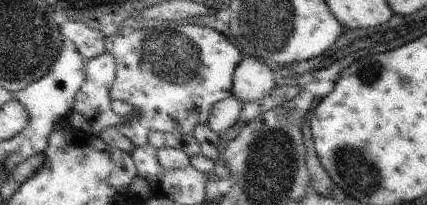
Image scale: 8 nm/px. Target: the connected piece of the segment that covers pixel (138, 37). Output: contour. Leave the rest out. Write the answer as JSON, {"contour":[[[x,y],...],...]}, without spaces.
{"contour":[[[149,20],[149,28],[141,28],[141,30],[137,31],[129,31],[126,32],[122,36],[109,36],[104,38],[106,51],[109,54],[113,54],[117,65],[116,65],[116,78],[114,84],[112,85],[112,90],[110,91],[111,99],[123,100],[123,102],[128,102],[133,105],[135,112],[131,114],[131,120],[127,120],[127,122],[123,122],[121,125],[115,126],[117,130],[125,137],[127,137],[131,143],[135,145],[135,147],[148,145],[148,136],[151,130],[153,132],[161,131],[173,134],[185,134],[185,135],[193,135],[193,130],[200,125],[207,125],[207,120],[209,120],[209,112],[211,108],[221,100],[229,98],[232,95],[232,79],[234,71],[237,69],[237,66],[241,63],[241,60],[245,57],[243,50],[237,48],[237,44],[227,39],[221,32],[213,29],[212,27],[200,26],[200,25],[186,25],[182,22],[173,22],[173,20],[166,21],[155,21]]]}

